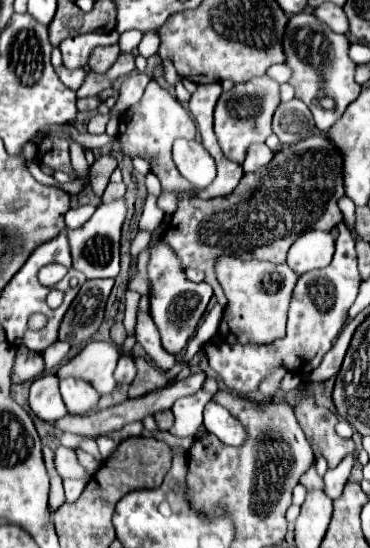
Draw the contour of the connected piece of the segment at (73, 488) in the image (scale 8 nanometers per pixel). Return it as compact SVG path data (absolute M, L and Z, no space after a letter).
M64 480L66 490L66 502L76 502L86 486L86 480Z

